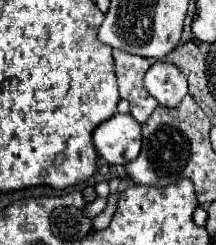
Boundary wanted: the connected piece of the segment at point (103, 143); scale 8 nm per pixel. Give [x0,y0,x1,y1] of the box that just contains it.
[93,114,141,164]

